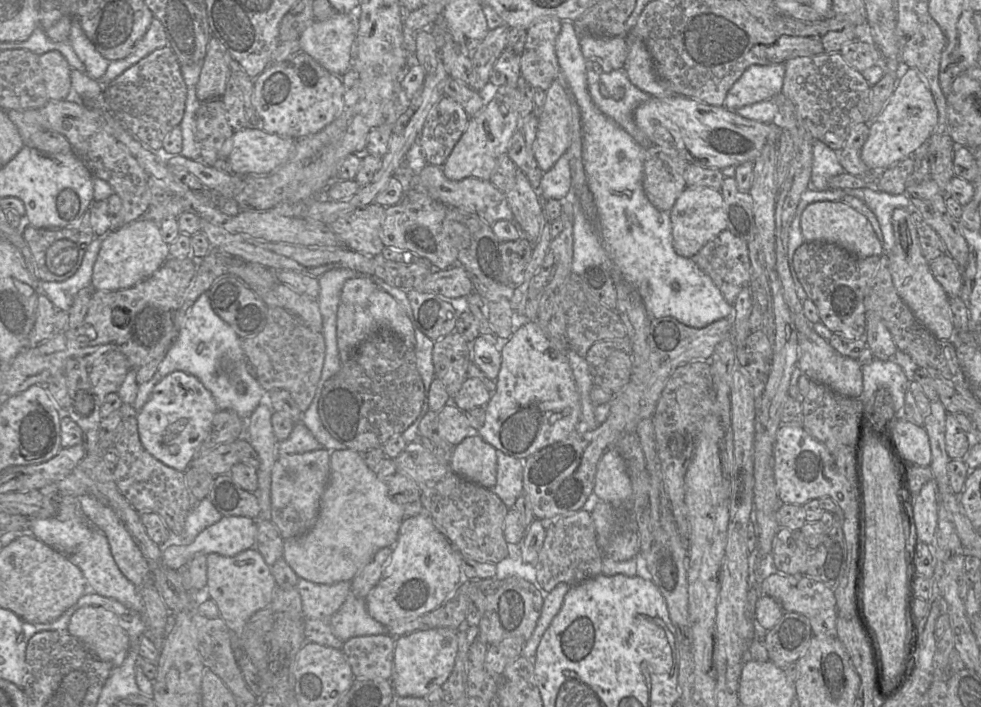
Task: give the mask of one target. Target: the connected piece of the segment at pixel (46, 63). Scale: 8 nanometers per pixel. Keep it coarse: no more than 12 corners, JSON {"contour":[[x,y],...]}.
{"contour":[[58,51],[39,56],[49,100],[73,97],[71,67]]}

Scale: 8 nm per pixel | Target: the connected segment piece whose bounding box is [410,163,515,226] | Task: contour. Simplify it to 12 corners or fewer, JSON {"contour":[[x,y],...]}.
{"contour":[[427,163],[415,185],[446,206],[491,226],[515,222],[506,194],[490,180],[453,181]]}

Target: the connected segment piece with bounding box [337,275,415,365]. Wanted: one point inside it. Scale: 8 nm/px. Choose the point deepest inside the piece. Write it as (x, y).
(364, 309)

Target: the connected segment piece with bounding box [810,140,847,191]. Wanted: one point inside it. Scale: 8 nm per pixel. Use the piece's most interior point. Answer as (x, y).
(825, 165)

